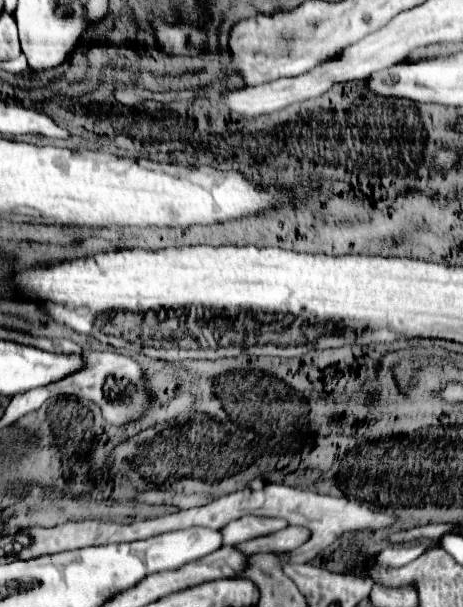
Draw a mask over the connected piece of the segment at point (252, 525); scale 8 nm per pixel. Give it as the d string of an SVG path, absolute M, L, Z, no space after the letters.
M243 516L223 528L223 542L225 544L241 544L259 536L267 536L279 532L287 526L287 520L281 518L259 518L259 516Z

